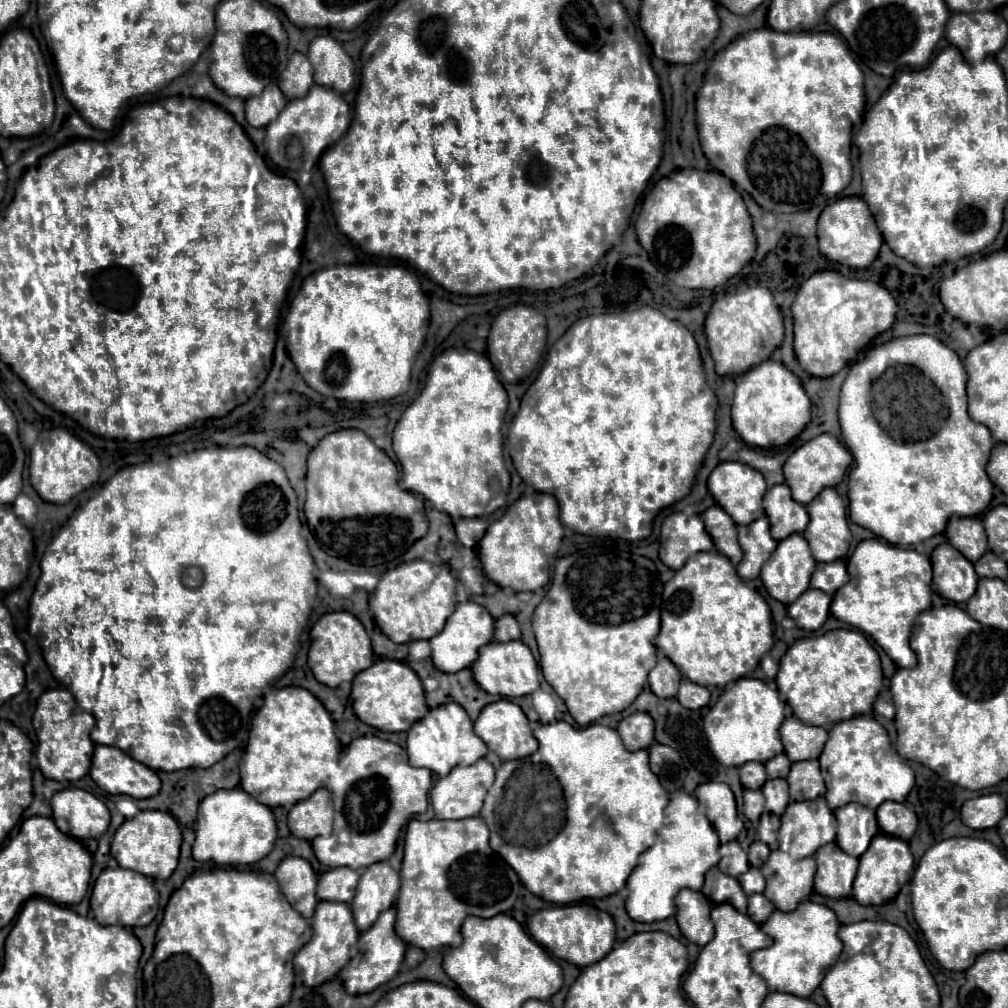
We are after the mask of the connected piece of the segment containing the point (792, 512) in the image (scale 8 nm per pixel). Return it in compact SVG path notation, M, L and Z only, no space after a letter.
M776 484L766 492L764 510L770 520L770 532L774 540L784 540L794 532L804 532L808 524L806 506L792 500L786 484Z

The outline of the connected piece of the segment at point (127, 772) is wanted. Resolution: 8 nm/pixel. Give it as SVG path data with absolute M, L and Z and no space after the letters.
M96 746L92 758L92 780L108 794L150 798L160 792L160 778L152 768L132 760L120 748Z

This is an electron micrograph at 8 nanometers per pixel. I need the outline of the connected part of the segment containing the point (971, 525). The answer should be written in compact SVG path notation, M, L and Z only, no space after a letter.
M952 516L946 528L946 538L948 542L958 548L970 562L976 562L986 550L986 532L982 528L980 518L962 518L962 516Z

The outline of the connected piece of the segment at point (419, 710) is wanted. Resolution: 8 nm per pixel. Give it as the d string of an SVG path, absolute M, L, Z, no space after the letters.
M384 658L384 660L374 662L370 668L362 670L352 680L350 698L352 698L356 716L368 726L374 726L384 732L408 730L414 722L418 722L428 712L420 678L406 662L398 662L398 660Z

